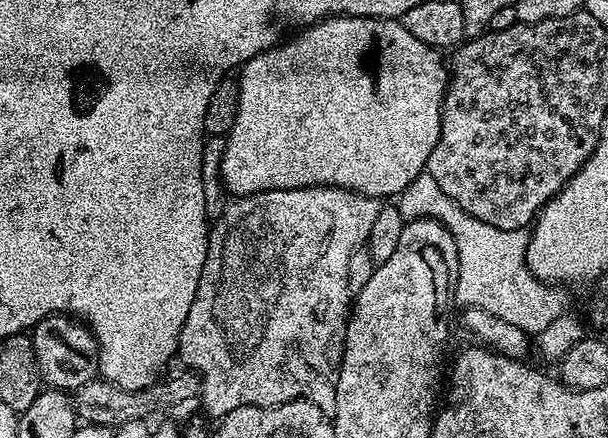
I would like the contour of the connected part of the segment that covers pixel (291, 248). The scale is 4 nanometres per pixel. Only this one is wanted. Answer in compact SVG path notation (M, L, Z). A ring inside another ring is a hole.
M301 187L243 195L230 202L209 228L204 269L176 352L201 380L201 410L221 417L237 407L279 407L293 399L329 404L352 306L348 257L372 233L383 200L339 187Z

